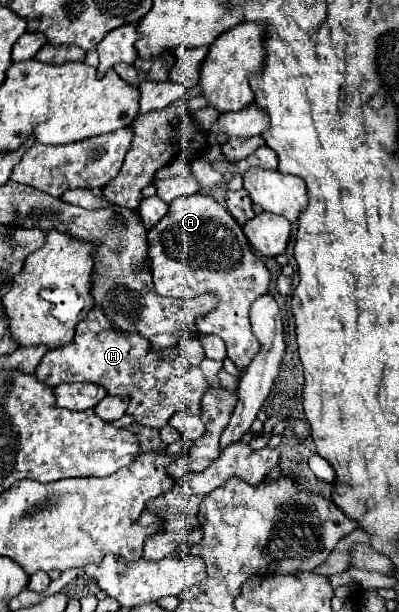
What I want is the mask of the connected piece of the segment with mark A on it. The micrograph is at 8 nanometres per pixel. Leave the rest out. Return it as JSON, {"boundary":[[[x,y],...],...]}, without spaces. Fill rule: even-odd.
{"boundary":[[[192,194],[170,204],[168,214],[148,232],[148,256],[152,258],[154,290],[162,296],[194,298],[210,292],[218,298],[218,306],[198,318],[200,334],[216,334],[226,342],[228,358],[236,368],[246,368],[258,354],[260,344],[250,328],[248,312],[252,302],[268,292],[270,272],[254,256],[242,226],[208,194]]]}

